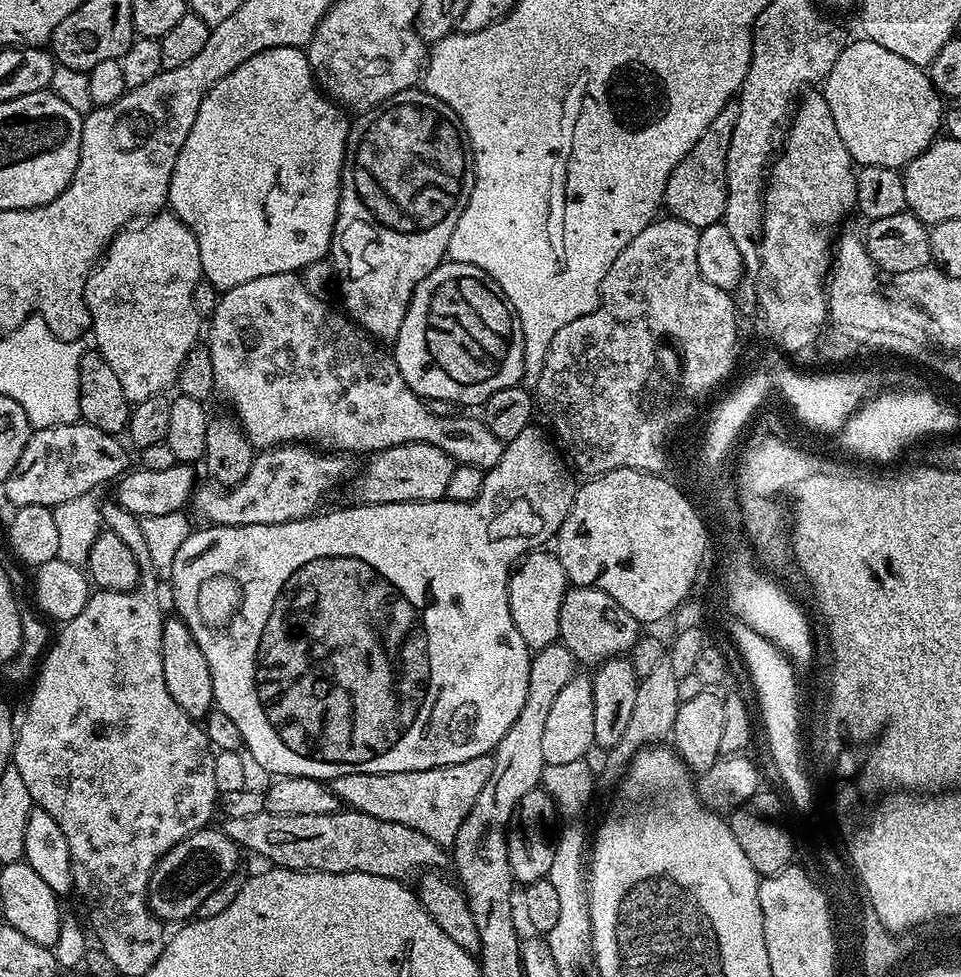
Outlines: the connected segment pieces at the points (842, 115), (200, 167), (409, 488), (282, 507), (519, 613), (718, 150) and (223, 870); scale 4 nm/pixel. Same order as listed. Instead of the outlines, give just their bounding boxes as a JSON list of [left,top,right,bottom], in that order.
[[822,39,945,169],[167,48,350,293],[356,442,456,504],[190,442,348,526],[508,551,569,650],[663,102,738,229],[148,827,242,922]]

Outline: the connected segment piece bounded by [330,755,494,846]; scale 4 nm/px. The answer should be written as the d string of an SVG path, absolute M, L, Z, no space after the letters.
M486 755L430 770L387 772L386 774L342 774L331 780L330 787L340 799L341 805L347 806L353 812L370 814L386 822L398 822L402 826L410 826L426 834L426 838L430 838L436 844L451 846L454 838L458 838L458 826L466 822L466 814L470 814L470 806L474 806L478 794L482 794L482 786L490 782L490 774L494 774L494 762L491 755Z

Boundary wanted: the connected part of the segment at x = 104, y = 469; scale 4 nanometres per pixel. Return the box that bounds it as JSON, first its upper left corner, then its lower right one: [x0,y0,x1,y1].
[2,422,130,509]

